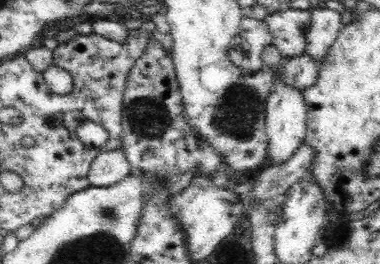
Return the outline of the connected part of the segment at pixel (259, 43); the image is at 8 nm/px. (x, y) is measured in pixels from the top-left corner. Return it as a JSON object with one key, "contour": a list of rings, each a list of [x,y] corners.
{"contour":[[[248,17],[241,20],[239,35],[243,38],[243,48],[246,49],[245,69],[247,72],[256,72],[263,65],[263,48],[272,45],[272,35],[267,31],[263,20]]]}

